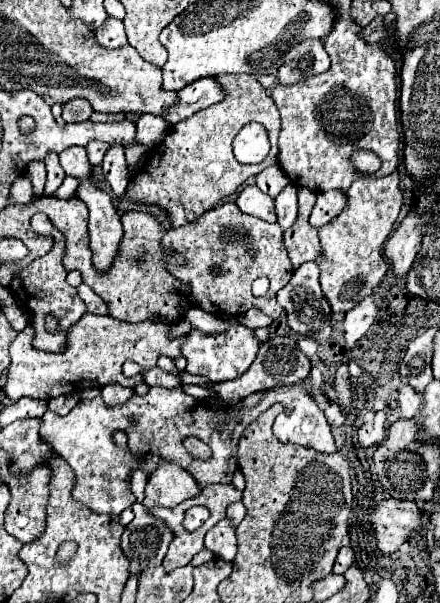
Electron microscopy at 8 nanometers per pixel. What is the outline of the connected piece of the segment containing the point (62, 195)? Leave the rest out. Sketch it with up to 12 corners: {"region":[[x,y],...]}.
{"region":[[65,177],[54,193],[59,199],[75,196],[79,180]]}

